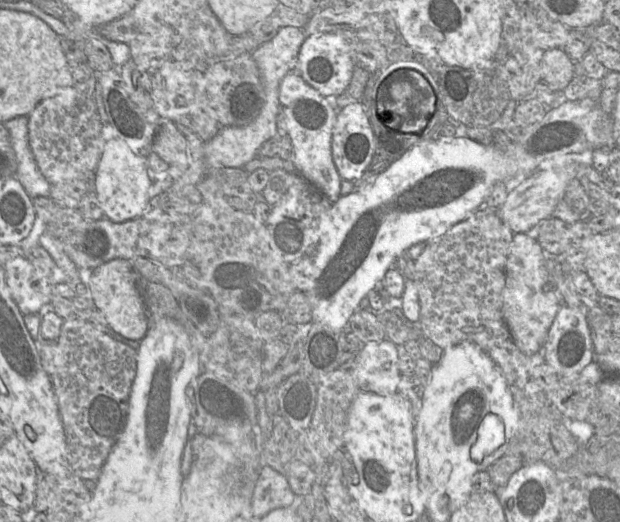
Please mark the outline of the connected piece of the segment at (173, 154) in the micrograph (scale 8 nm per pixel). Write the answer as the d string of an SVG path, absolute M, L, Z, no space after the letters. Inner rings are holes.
M163 121L153 140L152 150L170 166L184 170L188 165L188 142L172 121Z

